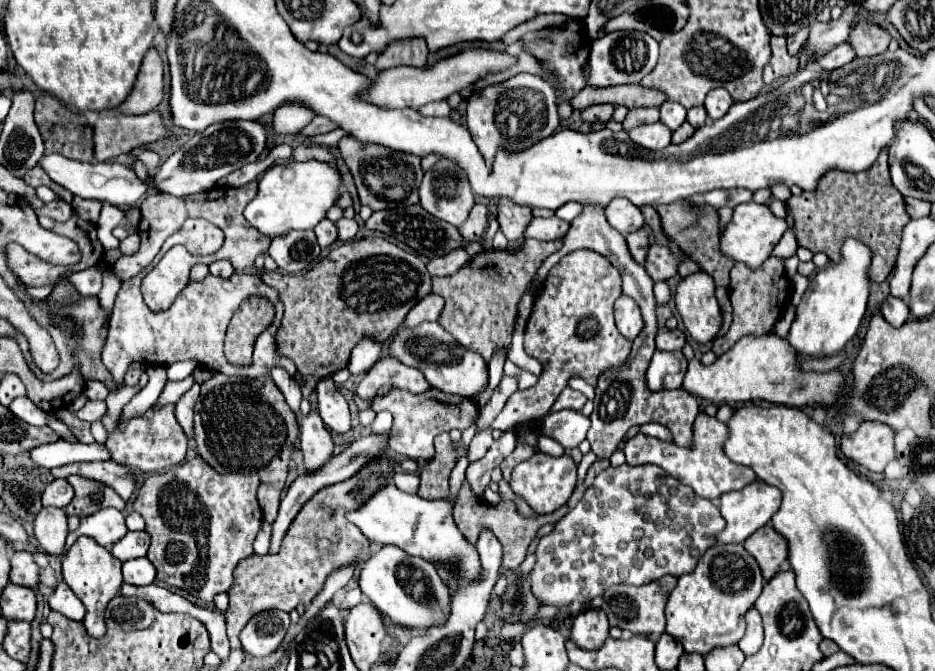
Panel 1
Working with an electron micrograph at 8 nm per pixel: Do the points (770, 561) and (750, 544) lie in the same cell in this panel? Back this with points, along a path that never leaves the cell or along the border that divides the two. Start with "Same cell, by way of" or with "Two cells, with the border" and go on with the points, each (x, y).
Same cell, by way of (759, 555)

